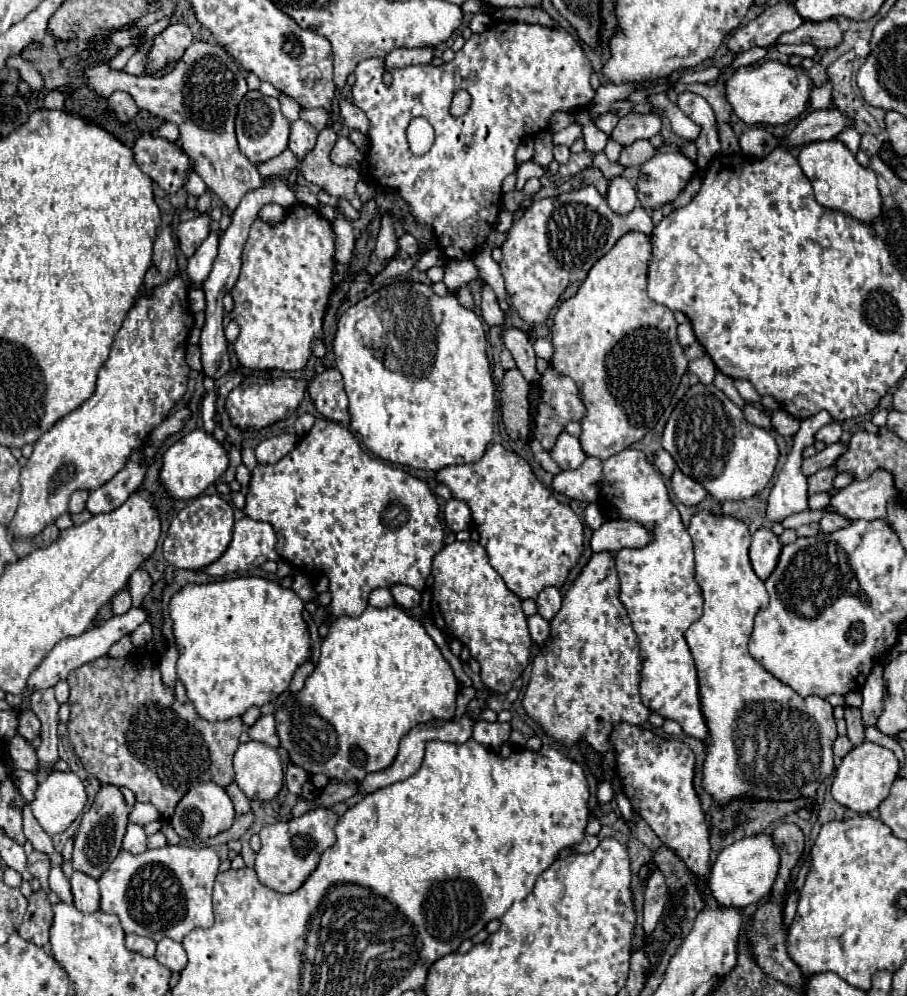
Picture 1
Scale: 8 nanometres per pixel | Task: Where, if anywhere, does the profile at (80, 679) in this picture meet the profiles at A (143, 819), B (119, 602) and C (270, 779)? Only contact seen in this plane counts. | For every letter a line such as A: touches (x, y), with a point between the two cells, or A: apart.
A: touches (153, 806)
B: apart
C: touches (232, 762)

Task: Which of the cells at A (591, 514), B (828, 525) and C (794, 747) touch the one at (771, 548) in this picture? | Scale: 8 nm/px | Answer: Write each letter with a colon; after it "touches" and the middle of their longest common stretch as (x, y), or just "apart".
A: apart
B: apart
C: touches (751, 563)

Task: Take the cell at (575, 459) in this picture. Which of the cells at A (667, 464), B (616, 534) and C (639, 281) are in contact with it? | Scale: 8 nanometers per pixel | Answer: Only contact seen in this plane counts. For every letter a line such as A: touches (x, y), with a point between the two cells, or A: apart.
A: apart
B: apart
C: touches (581, 447)

